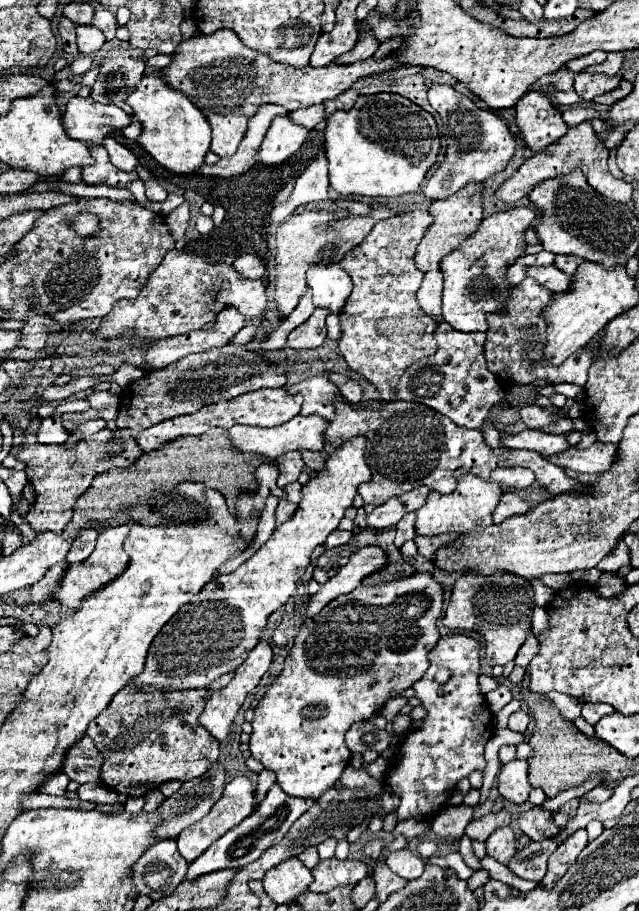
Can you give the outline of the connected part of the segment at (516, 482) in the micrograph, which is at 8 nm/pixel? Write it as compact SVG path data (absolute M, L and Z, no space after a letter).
M500 466L496 468L492 474L490 474L490 480L496 482L496 484L502 484L502 486L508 486L508 488L514 488L514 490L520 490L520 488L528 488L534 484L534 472L528 470L528 468L520 468L520 466Z

